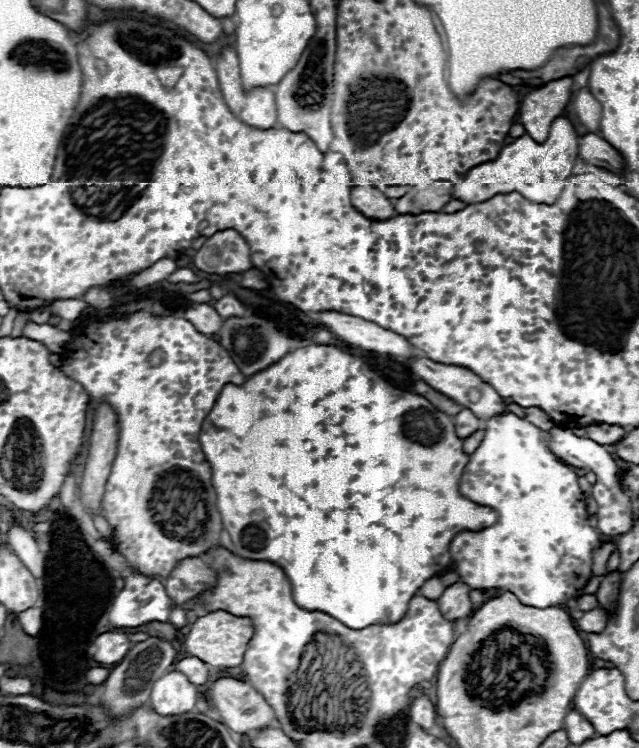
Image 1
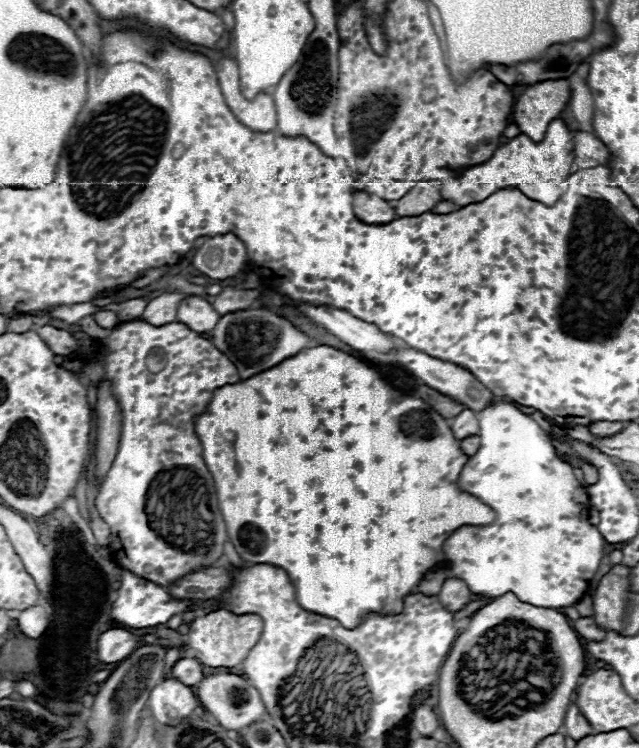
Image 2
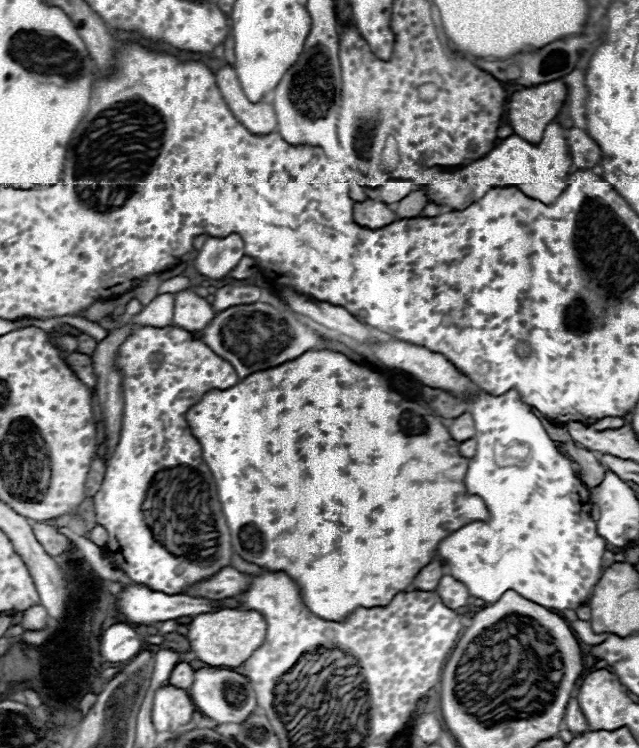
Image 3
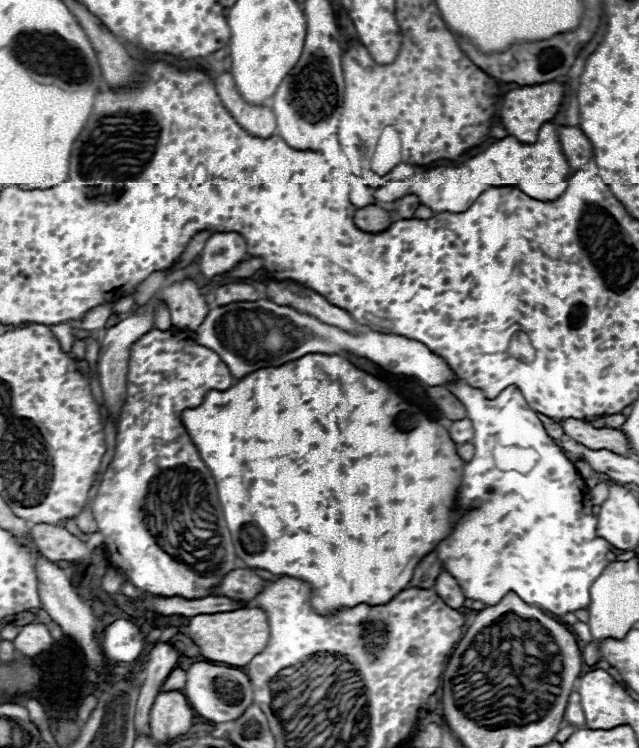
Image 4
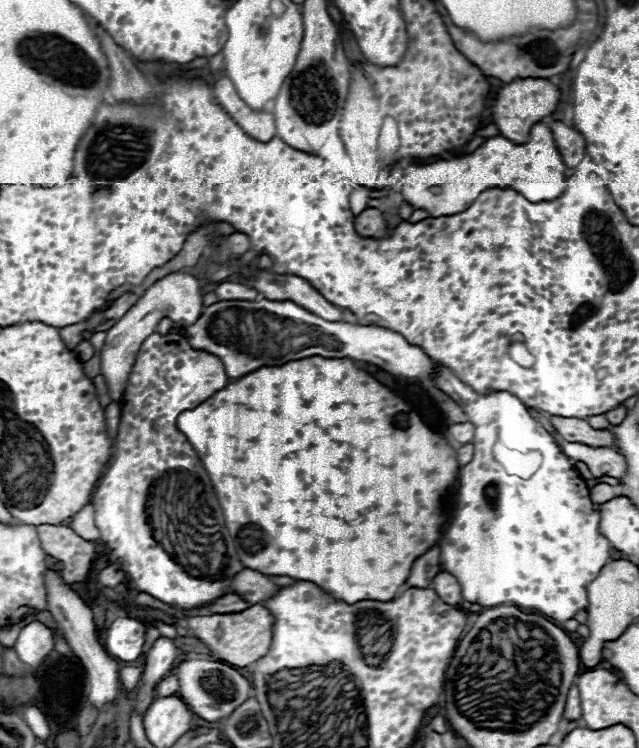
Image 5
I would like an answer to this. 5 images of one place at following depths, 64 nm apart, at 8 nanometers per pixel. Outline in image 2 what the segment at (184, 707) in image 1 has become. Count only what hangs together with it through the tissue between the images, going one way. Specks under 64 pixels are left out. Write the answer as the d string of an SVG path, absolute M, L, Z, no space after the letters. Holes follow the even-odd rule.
M168 676L152 688L148 706L158 724L178 724L192 714L198 706L198 698L192 686L184 686L180 680Z

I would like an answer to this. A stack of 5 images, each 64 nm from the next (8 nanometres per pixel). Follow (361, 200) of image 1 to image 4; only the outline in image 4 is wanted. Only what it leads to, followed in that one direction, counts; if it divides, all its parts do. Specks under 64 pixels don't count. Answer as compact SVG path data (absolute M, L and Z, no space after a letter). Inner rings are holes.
M368 204L364 208L356 208L354 224L364 232L382 232L392 224L390 212L376 204Z

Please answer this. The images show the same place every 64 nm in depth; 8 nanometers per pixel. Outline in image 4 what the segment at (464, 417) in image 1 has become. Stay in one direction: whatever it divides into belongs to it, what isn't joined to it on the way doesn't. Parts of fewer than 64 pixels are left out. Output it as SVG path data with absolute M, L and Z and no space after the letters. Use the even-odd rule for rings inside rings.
M462 418L462 420L454 420L448 428L450 432L450 438L456 442L456 444L464 444L464 442L470 442L472 436L474 436L474 428L472 428L472 422L470 418Z

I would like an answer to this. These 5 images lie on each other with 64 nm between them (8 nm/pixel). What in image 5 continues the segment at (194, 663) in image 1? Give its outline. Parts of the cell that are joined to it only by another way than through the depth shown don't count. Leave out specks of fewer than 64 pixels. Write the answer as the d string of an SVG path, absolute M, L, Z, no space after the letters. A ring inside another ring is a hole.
M166 676L158 686L156 686L156 696L170 696L174 692L178 692L180 684L178 684L178 676Z

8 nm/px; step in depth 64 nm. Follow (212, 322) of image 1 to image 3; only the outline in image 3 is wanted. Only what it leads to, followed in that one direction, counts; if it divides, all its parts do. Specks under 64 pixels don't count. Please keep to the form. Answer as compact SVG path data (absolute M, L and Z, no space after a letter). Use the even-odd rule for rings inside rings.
M192 290L176 292L176 304L174 304L174 324L188 330L188 332L200 332L214 320L212 306Z

